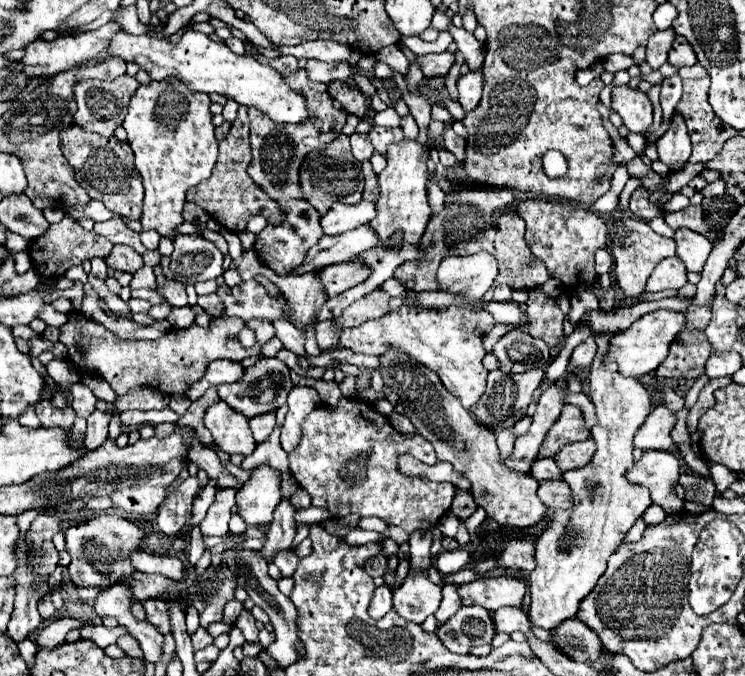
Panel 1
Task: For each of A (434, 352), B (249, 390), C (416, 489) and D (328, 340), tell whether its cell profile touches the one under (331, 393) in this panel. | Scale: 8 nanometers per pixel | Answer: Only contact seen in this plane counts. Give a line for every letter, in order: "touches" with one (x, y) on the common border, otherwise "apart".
A: apart
B: touches (291, 378)
C: touches (331, 405)
D: apart

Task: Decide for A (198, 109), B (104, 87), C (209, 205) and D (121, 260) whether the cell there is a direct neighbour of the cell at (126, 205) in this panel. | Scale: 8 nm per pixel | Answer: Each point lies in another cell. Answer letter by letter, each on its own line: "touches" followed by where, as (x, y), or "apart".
A: touches (137, 174)
B: touches (92, 131)
C: apart
D: apart

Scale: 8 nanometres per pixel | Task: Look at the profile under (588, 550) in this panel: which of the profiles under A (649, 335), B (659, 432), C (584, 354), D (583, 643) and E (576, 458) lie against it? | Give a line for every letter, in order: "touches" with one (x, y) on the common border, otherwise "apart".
A: touches (616, 362)
B: touches (642, 424)
C: touches (594, 352)
D: touches (563, 622)
E: touches (589, 457)

